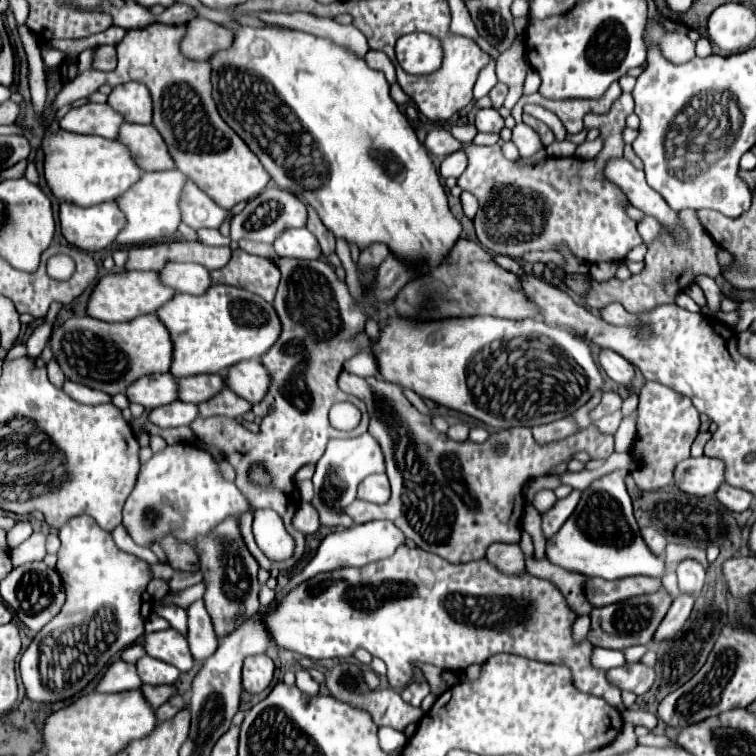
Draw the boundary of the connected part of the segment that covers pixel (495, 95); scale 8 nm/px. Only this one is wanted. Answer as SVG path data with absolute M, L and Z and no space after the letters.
M498 83L498 85L492 89L490 99L492 99L492 103L494 103L494 109L500 109L500 107L502 107L506 93L508 93L508 85L504 85L504 83Z

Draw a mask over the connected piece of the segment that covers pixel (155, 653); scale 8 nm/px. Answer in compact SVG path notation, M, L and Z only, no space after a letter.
M172 627L164 631L156 631L156 633L146 633L144 647L148 655L178 667L182 673L190 671L194 665L194 657L190 653L186 635L178 633Z

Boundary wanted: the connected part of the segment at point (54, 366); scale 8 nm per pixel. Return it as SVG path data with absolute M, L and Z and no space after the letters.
M52 359L52 361L50 361L46 367L48 367L48 377L50 377L50 381L62 387L62 383L64 383L64 373L62 373L60 365L56 363L56 359Z

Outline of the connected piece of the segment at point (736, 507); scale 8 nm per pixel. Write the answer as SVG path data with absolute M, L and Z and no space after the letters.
M724 483L724 485L718 489L716 497L722 501L724 507L728 507L728 509L732 509L732 511L738 511L738 513L740 513L740 511L746 511L746 509L752 505L752 501L754 501L754 495L752 495L750 491L732 487L732 485L728 485L728 483Z

